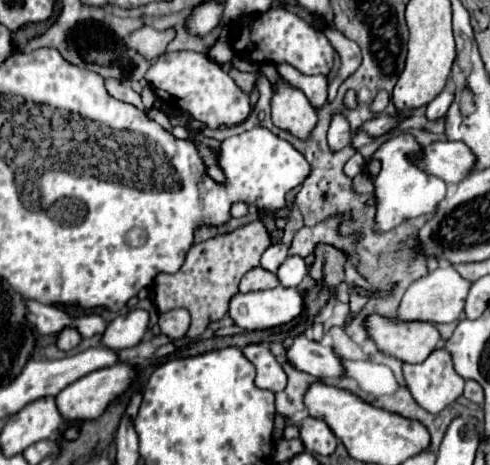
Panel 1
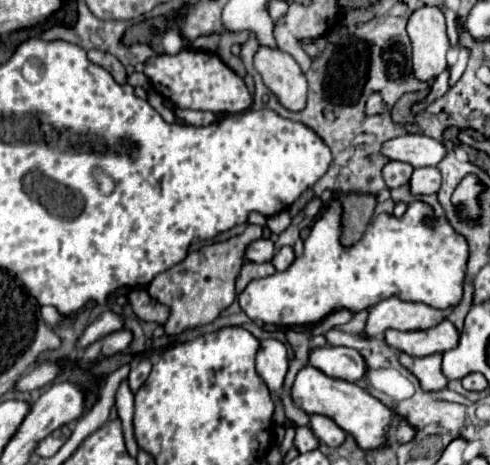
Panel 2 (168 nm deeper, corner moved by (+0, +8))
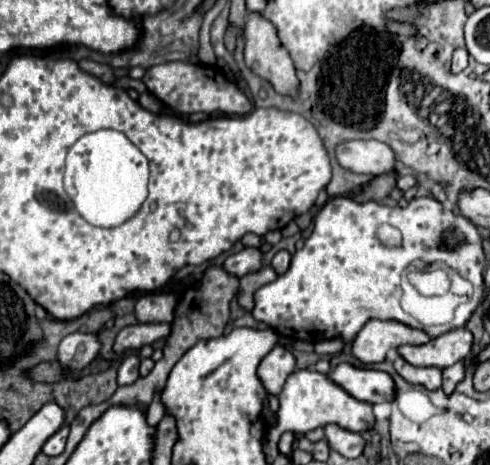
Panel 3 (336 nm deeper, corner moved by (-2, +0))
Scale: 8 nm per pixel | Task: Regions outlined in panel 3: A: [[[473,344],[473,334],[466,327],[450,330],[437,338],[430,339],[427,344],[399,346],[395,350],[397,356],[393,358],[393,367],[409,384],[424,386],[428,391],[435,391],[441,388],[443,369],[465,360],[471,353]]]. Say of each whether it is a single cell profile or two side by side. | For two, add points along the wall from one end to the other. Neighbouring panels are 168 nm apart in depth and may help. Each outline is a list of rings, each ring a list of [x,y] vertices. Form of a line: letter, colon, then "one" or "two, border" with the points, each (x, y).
A: two, border (397, 355), (399, 354), (406, 361), (414, 365), (433, 366), (442, 370)

